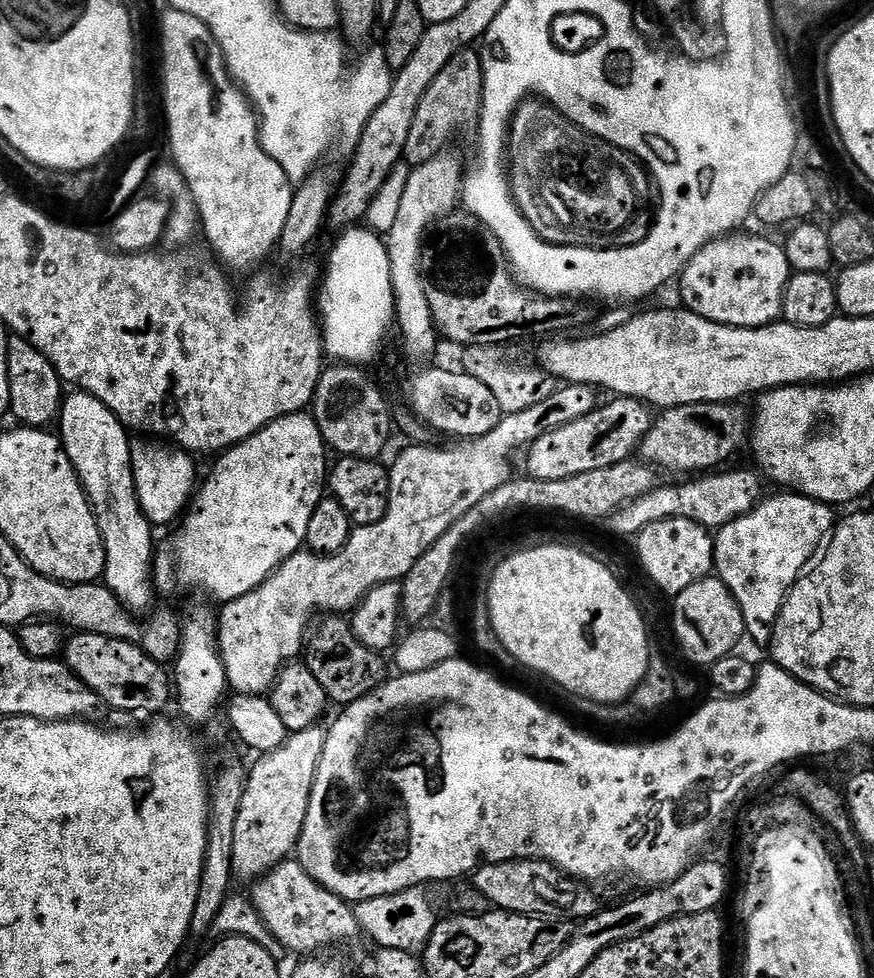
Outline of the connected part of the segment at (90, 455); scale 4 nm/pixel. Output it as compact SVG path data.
M72 390L63 397L58 417L58 435L64 453L70 458L76 476L88 496L88 504L96 515L96 525L104 543L103 583L124 607L144 608L154 597L151 580L154 543L153 525L149 524L136 497L132 477L130 433L120 419L98 398L88 392Z

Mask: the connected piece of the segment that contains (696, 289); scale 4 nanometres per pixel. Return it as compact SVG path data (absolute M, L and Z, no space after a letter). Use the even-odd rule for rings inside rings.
M758 236L721 238L707 244L682 269L678 283L683 307L731 328L764 328L781 319L790 269L783 247Z

